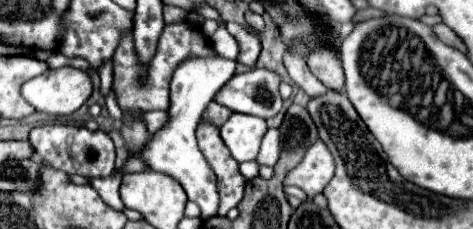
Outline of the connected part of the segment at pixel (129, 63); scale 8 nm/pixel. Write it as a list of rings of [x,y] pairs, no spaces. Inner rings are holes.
[[[188,20],[168,24],[158,40],[158,50],[156,56],[148,64],[140,64],[136,60],[136,50],[132,48],[132,30],[122,32],[120,42],[116,46],[116,52],[112,56],[112,68],[114,68],[114,80],[112,80],[112,92],[116,96],[118,106],[122,112],[132,112],[132,110],[166,110],[170,106],[168,98],[168,86],[172,72],[178,68],[180,62],[192,56],[214,56],[216,50],[212,48],[212,42],[206,38],[202,28],[198,24],[192,24]]]

